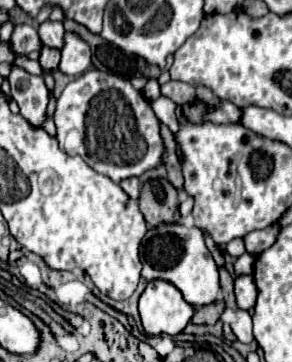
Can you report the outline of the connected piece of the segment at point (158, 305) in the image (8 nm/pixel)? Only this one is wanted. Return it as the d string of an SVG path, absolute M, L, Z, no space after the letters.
M152 280L140 296L140 318L148 334L180 334L194 308L182 298L180 290L164 280Z

